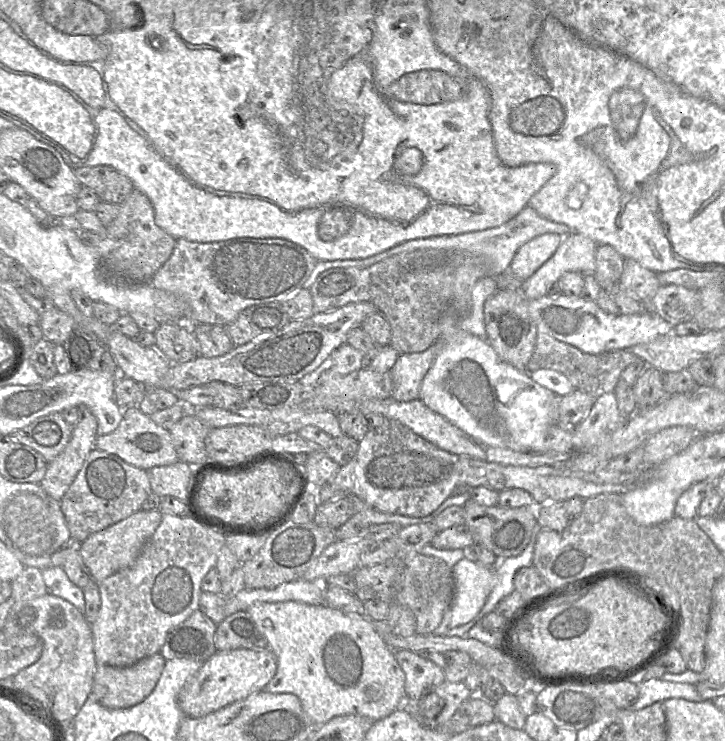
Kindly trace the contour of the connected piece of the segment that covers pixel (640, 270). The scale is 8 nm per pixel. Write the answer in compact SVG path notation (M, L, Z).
M625 259L620 288L644 304L648 304L661 287L657 273L652 272L633 259Z

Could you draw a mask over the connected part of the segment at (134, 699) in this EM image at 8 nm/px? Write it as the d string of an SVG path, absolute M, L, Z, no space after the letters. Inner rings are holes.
M157 653L127 667L97 665L91 693L97 702L105 708L130 708L151 694L161 676L165 662L166 660Z

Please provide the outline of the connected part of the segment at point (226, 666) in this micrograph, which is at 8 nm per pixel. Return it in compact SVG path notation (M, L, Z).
M269 648L217 651L184 684L176 697L177 705L184 716L204 717L253 693L265 690L276 669L276 657Z

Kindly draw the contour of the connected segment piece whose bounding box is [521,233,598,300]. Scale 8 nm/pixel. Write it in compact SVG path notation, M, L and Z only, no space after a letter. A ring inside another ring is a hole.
M570 233L563 236L554 255L523 281L523 297L534 300L547 295L548 287L567 272L592 274L596 267L597 248L598 244L584 235Z

